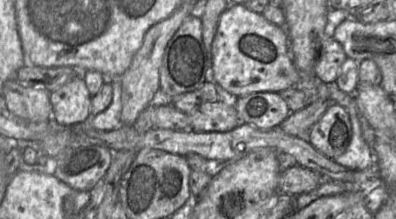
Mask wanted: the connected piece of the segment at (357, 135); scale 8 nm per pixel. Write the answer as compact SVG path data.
M349 116L349 118L352 129L350 142L344 153L332 160L350 170L365 170L374 163L374 154L363 139L358 116Z

